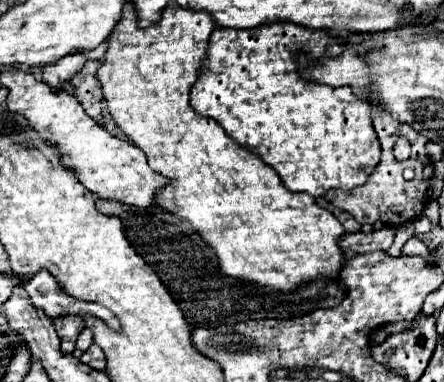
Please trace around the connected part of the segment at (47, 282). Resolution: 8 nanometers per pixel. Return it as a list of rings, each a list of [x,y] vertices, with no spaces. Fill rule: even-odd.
[[[40,270],[28,280],[28,296],[32,298],[34,306],[42,308],[48,314],[48,318],[52,318],[52,320],[60,318],[60,316],[68,316],[68,314],[72,314],[72,316],[90,314],[90,316],[106,322],[112,330],[120,330],[118,318],[108,308],[104,308],[100,304],[78,300],[78,298],[66,294],[48,270]]]

